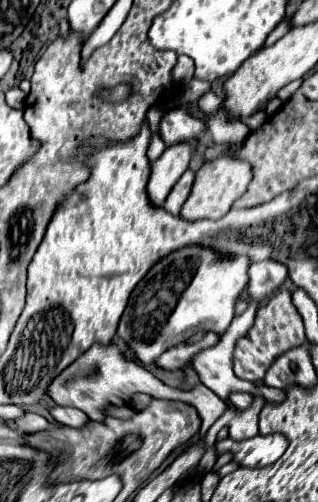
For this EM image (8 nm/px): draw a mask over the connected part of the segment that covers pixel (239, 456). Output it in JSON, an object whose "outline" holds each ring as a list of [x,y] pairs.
{"outline":[[[269,434],[269,436],[255,436],[249,440],[233,442],[227,437],[215,443],[215,452],[220,455],[224,452],[233,454],[233,462],[245,468],[263,468],[279,460],[283,452],[287,450],[287,438],[281,434]]]}

